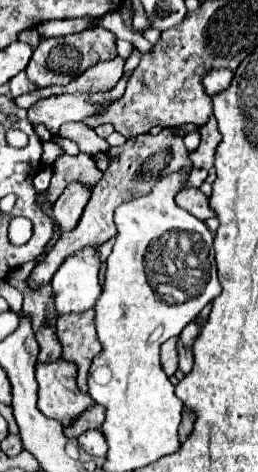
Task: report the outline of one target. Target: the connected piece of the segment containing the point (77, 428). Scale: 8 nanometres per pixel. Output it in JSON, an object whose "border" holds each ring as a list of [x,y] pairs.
{"border":[[[95,404],[95,406],[91,406],[87,412],[83,412],[83,414],[79,416],[79,422],[77,422],[75,426],[71,426],[71,430],[65,430],[65,434],[67,434],[67,438],[77,438],[77,436],[83,434],[85,430],[95,430],[95,428],[99,428],[99,426],[103,424],[103,418],[105,418],[103,406]]]}

